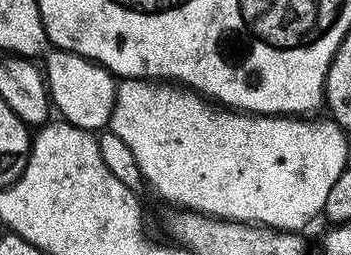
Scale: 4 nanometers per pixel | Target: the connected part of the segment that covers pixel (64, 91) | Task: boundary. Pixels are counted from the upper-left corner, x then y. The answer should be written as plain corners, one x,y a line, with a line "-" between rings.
58,47
50,50
45,64
47,92
54,98
53,105
58,116
73,127
88,131
106,130
111,123
115,106
116,78
108,69
96,65
88,57
71,53

